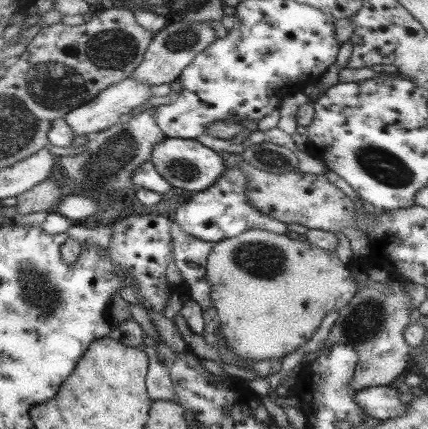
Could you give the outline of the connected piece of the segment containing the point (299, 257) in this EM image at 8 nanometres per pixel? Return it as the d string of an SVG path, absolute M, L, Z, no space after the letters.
M248 229L236 237L213 243L204 269L221 336L228 349L246 361L282 359L296 351L310 340L326 313L339 311L356 293L349 267L336 258L335 252L262 229Z

